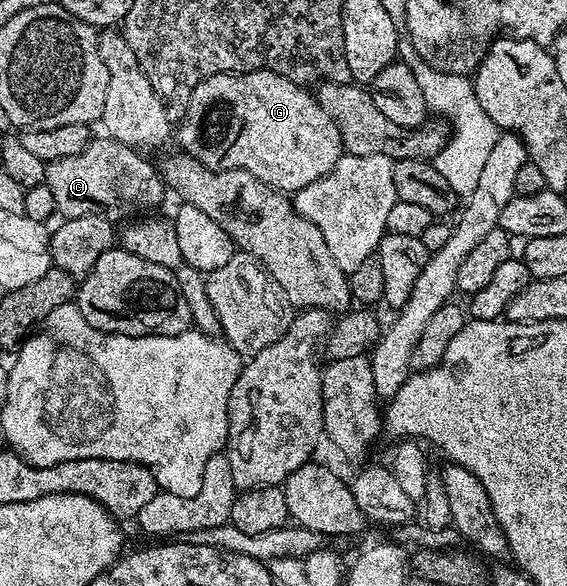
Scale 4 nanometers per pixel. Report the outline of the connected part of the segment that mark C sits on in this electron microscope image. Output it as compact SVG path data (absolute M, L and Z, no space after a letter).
M111 137L103 138L93 138L86 149L74 153L74 157L62 157L47 164L44 183L53 194L56 211L64 219L103 215L113 221L124 221L137 213L147 212L147 207L158 206L164 199L166 184L157 164L143 159L135 146L119 143Z

